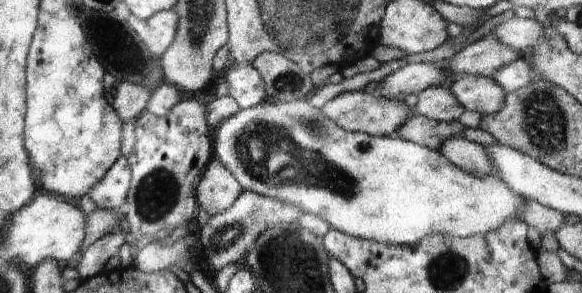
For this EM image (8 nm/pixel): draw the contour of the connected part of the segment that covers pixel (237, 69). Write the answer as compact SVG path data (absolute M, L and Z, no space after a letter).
M234 62L223 77L229 85L229 95L240 109L253 107L267 100L265 82L252 65Z

